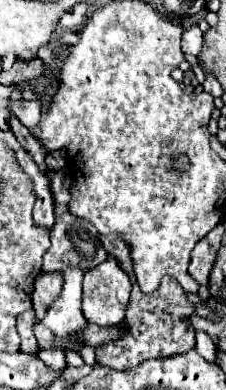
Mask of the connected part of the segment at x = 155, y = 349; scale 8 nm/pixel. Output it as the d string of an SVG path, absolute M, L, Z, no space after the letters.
M163 277L161 285L153 293L141 293L133 281L131 301L127 305L125 325L127 331L121 339L97 347L97 363L111 369L131 369L147 359L165 359L177 353L185 353L195 347L195 329L191 325L193 305L185 299L185 291L171 277Z

